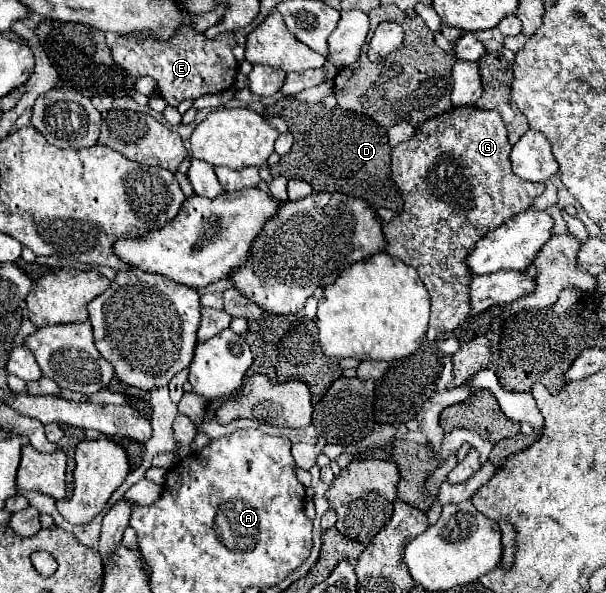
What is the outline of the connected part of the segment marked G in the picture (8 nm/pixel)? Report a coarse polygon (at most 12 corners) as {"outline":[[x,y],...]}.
{"outline":[[452,107],[392,149],[384,251],[418,269],[426,333],[472,315],[466,265],[544,191],[498,111]]}

